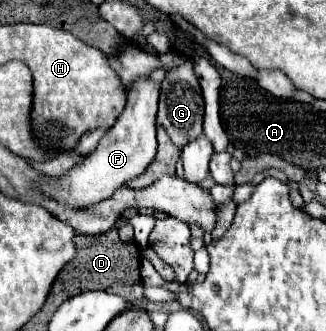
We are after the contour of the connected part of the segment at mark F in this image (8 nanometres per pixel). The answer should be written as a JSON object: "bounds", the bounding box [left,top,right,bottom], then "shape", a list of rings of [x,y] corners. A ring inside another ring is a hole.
{"bounds":[41,79,159,207],"shape":[[[141,79],[141,83],[133,83],[127,91],[127,107],[119,115],[117,123],[109,129],[109,135],[101,139],[97,151],[85,157],[85,163],[73,167],[71,175],[65,179],[53,179],[53,185],[41,185],[41,189],[55,197],[57,201],[67,203],[69,207],[89,207],[99,203],[115,193],[117,187],[125,185],[133,177],[141,175],[145,167],[153,161],[157,151],[155,139],[155,117],[157,117],[157,99],[159,87],[151,79]]]}

